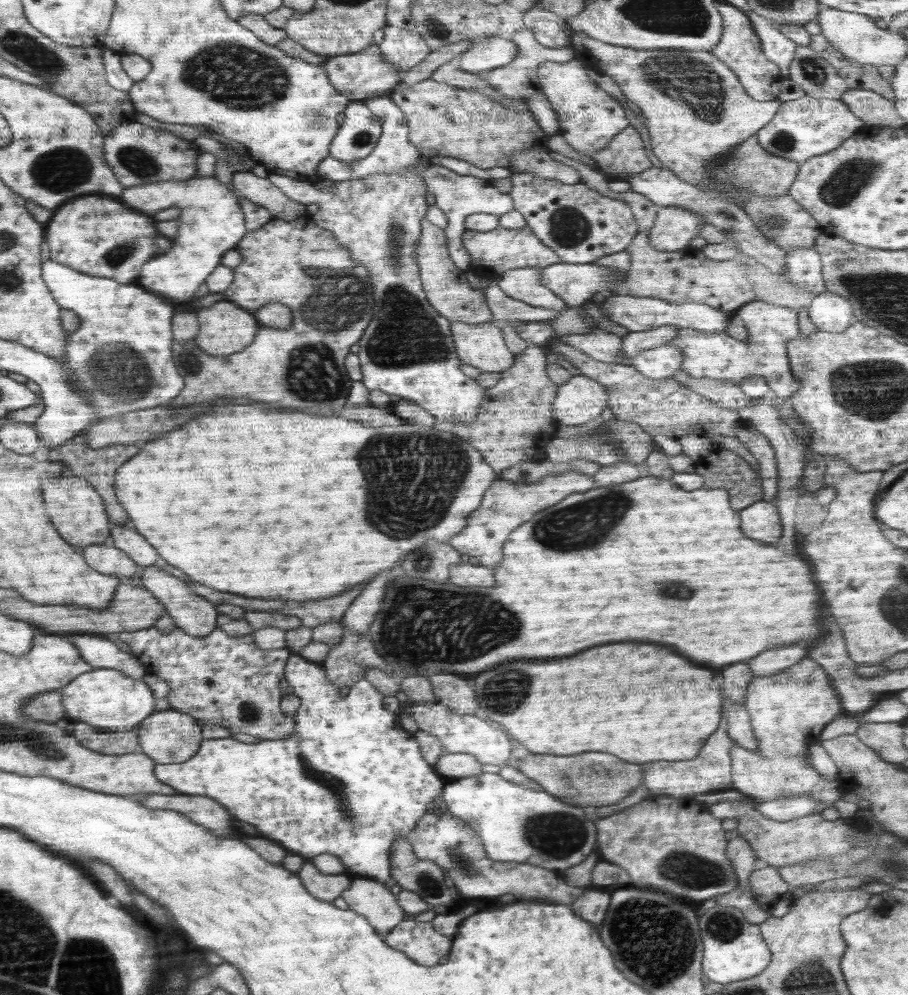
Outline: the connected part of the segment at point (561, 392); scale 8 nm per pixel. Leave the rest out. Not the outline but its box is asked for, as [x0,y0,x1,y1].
[552,375,606,425]

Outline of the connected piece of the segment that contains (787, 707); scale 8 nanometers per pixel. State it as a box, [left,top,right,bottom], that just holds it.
[730,656,844,804]

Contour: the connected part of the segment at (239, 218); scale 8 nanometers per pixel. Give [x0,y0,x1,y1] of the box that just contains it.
[119,176,245,307]

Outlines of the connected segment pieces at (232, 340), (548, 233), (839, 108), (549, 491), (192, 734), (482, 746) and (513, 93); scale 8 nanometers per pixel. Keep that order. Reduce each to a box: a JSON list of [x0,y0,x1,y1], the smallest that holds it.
[[194,300,260,358],[508,172,638,264],[756,94,865,165],[447,472,594,569],[136,709,202,764],[409,703,512,767],[479,29,575,101]]

